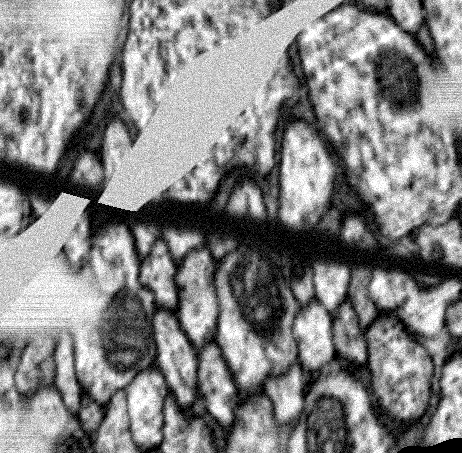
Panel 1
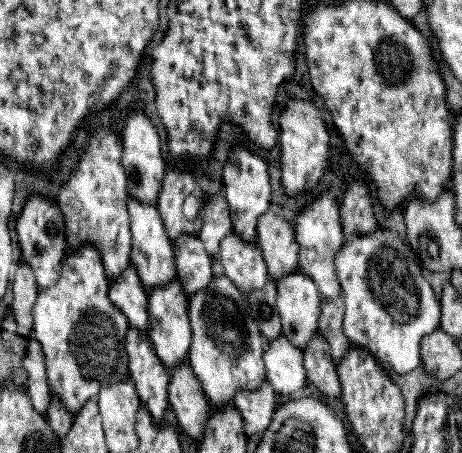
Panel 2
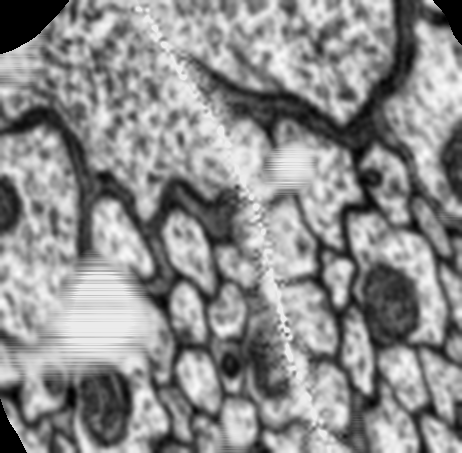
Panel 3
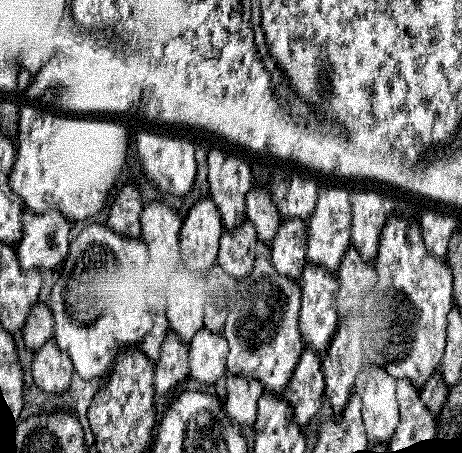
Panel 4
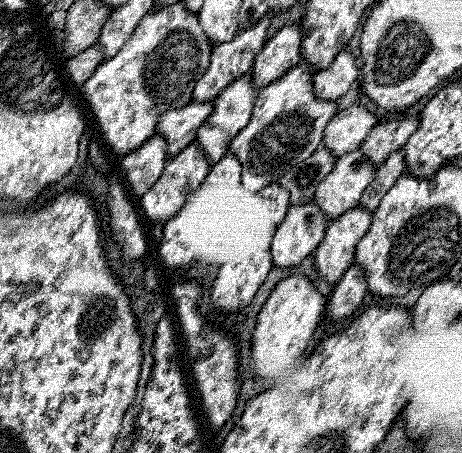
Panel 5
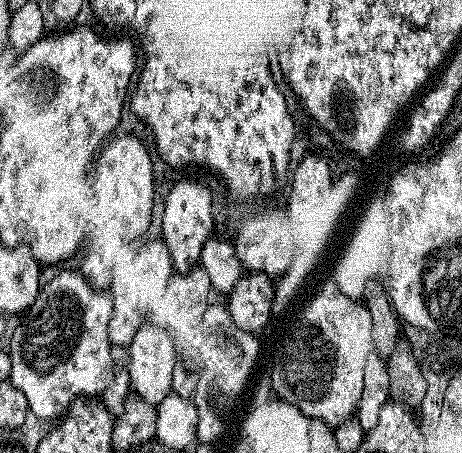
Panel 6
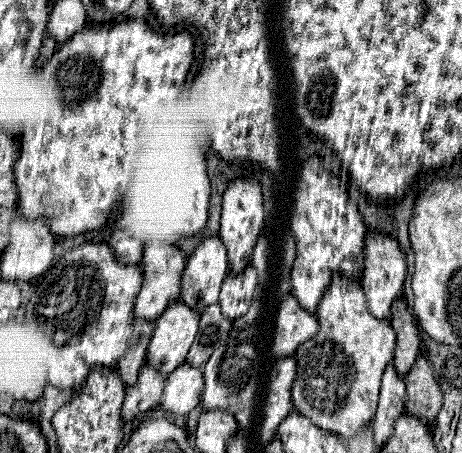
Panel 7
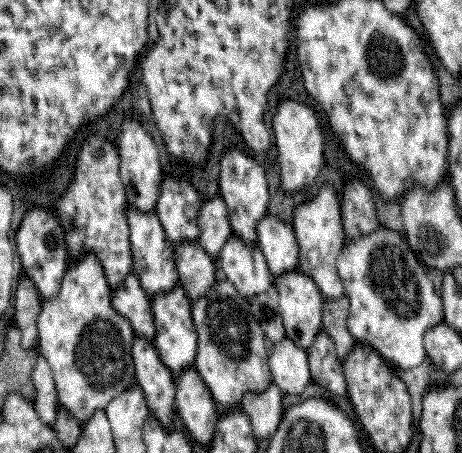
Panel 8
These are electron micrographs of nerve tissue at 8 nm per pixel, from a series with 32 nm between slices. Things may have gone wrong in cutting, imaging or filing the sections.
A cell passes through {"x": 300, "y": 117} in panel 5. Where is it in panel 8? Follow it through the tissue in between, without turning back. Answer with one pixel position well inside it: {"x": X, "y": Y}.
{"x": 231, "y": 359}

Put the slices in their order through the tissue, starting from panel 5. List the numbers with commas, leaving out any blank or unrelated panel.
5, 7, 6, 4, 1, 3, 2, 8

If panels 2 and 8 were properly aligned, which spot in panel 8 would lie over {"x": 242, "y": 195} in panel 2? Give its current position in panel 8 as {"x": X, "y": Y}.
{"x": 240, "y": 199}

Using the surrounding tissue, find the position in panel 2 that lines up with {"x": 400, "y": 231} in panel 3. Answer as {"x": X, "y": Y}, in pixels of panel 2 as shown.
{"x": 53, "y": 290}

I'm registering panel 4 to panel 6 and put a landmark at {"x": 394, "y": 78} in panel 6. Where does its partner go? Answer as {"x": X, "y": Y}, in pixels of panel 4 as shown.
{"x": 375, "y": 43}

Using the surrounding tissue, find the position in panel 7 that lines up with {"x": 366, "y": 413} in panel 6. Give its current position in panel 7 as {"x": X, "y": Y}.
{"x": 379, "y": 425}

